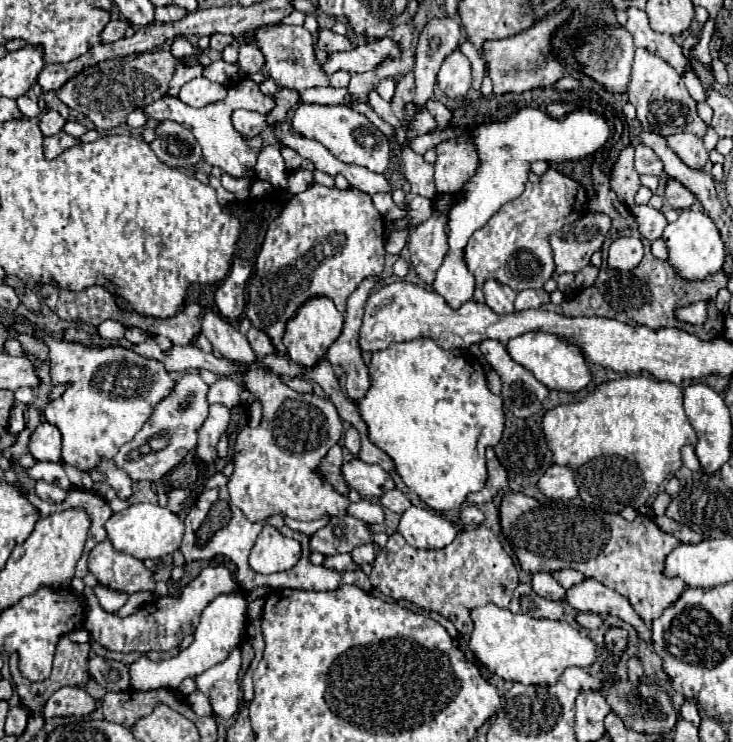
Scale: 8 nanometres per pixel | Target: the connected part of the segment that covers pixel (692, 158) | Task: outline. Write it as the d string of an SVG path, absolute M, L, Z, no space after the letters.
M674 133L666 137L668 147L688 165L694 169L700 169L708 161L708 151L704 147L704 141L694 137L692 133Z

